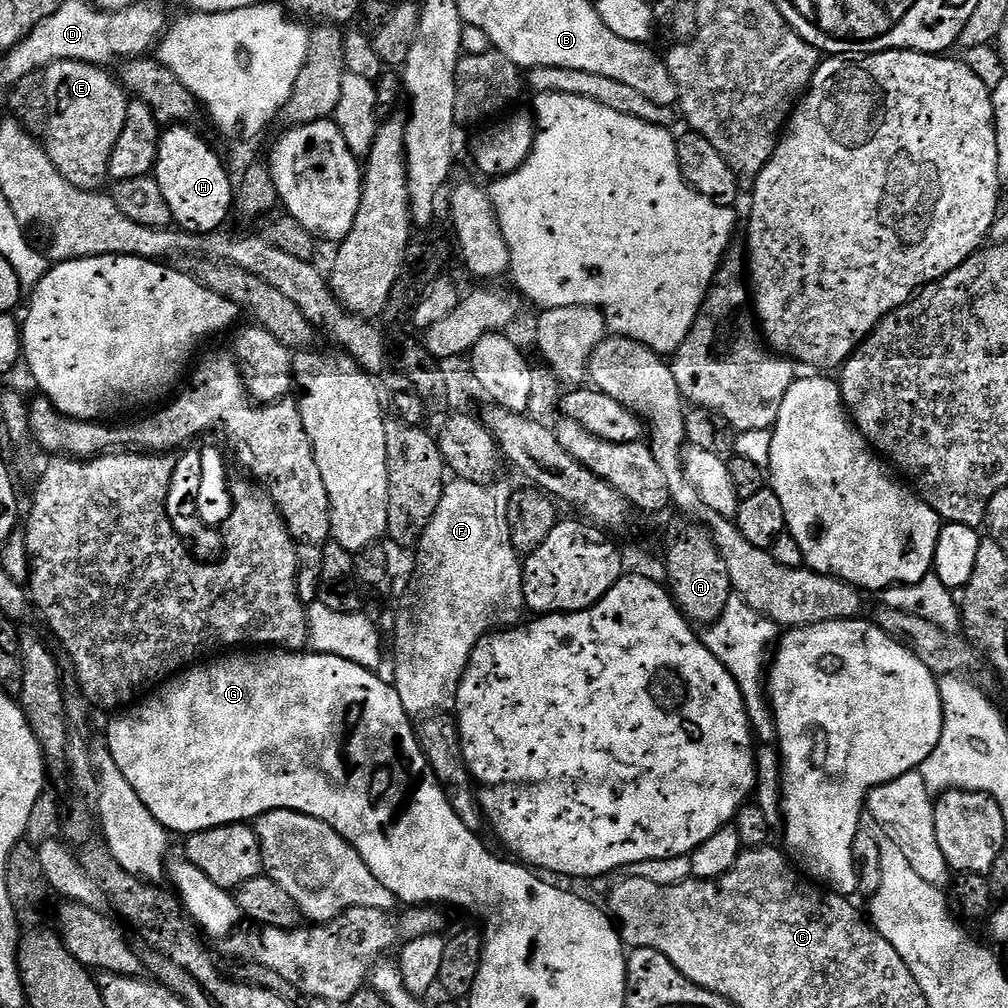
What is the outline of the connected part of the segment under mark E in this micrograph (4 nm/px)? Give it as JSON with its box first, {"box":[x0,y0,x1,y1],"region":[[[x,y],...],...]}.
{"box":[42,60,130,192],"region":[[[77,60],[54,62],[42,72],[43,85],[48,91],[48,126],[42,143],[48,149],[48,157],[50,162],[54,162],[58,174],[62,174],[70,186],[78,186],[78,190],[87,192],[101,191],[105,187],[103,184],[109,183],[110,154],[114,154],[114,146],[118,146],[118,138],[122,135],[122,126],[126,126],[130,97],[121,88],[119,79],[108,72],[111,71],[107,67]]]}

